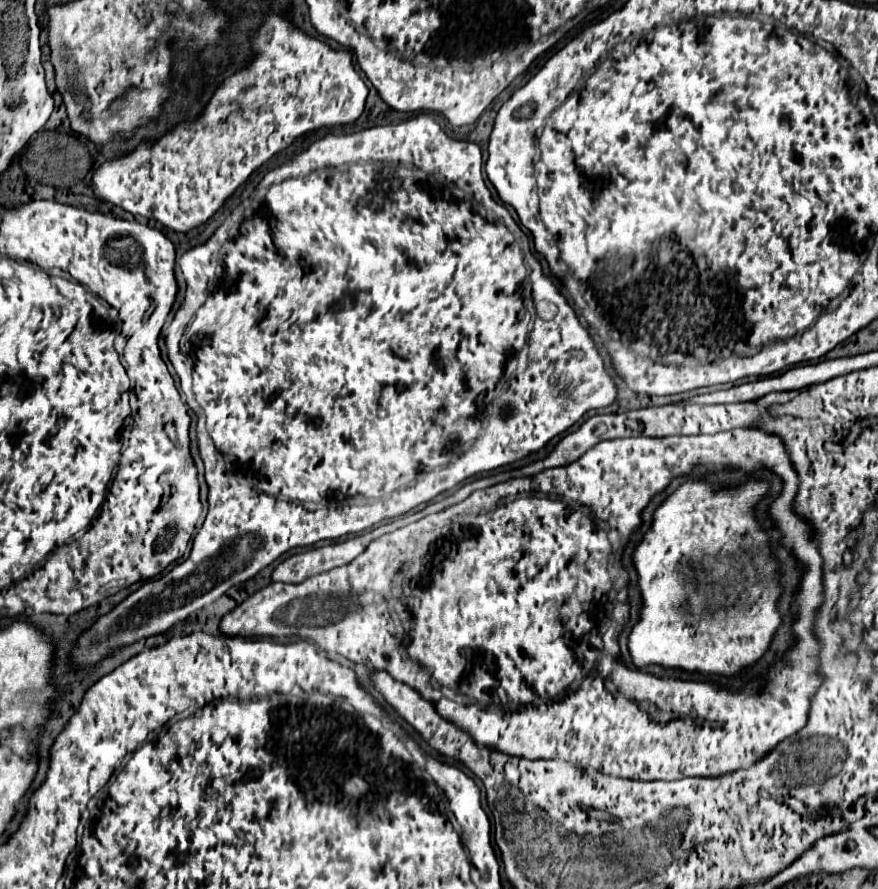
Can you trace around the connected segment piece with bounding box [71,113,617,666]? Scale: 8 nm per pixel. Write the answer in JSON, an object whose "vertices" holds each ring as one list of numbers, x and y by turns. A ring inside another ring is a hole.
{"vertices":[[421,113,421,114,419,114,419,115,417,115,417,116,415,116,415,117,413,117,413,118,412,118,412,119,410,119,410,120,407,120,407,121,404,121,404,122,401,122,401,124,385,124,385,126,373,126,373,128,367,128,367,130,361,130,361,132,353,132,353,134,327,134,327,136,323,136,323,138,319,138,319,140,315,140,315,142,311,142,311,144,309,144,309,146,307,146,307,148,305,148,305,150,303,150,303,152,299,152,299,154,297,154,297,156,293,156,293,158,291,158,291,160,287,160,287,162,285,162,285,164,281,164,281,166,277,166,277,168,273,168,273,170,269,170,269,172,267,172,267,174,265,174,265,176,263,176,263,180,261,180,261,182,259,182,259,186,257,186,257,188,255,188,255,194,253,194,253,196,251,196,251,198,247,198,247,200,243,200,243,202,241,202,241,204,239,204,239,206,237,206,237,208,235,208,235,210,233,210,233,214,231,214,231,216,229,216,229,218,227,218,227,220,225,220,225,226,227,226,227,240,225,240,225,242,223,242,223,246,221,246,221,248,219,248,219,262,217,262,217,270,215,270,215,280,213,280,213,284,209,284,209,286,207,286,207,292,209,292,209,296,207,296,207,300,205,300,205,304,203,304,203,306,201,306,201,308,199,308,199,310,197,310,197,314,195,314,195,320,193,320,193,322,191,322,191,324,189,324,189,326,187,326,187,330,185,330,185,334,183,334,183,344,185,344,185,350,187,350,187,352,189,352,189,354,191,354,191,356,195,356,195,358,197,358,197,362,195,362,195,368,193,368,193,366,191,366,191,372,193,372,193,392,195,392,195,400,197,400,197,404,199,404,199,406,201,406,201,408,203,408,203,412,205,412,205,418,207,418,207,422,205,422,205,424,207,424,207,438,197,438,197,444,199,444,199,456,201,456,201,460,203,460,203,464,205,464,205,482,207,482,207,486,209,486,209,498,207,498,207,504,209,504,209,510,207,510,207,516,205,516,205,522,203,522,203,526,201,526,201,530,199,530,199,532,197,532,197,536,195,536,195,540,193,540,193,550,191,550,191,556,189,556,189,558,187,558,187,560,185,560,185,562,183,562,183,564,177,564,177,566,175,566,175,568,173,568,173,570,171,570,171,572,167,572,167,574,163,574,163,576,161,576,161,578,155,578,155,580,149,580,149,582,145,582,145,584,143,584,143,586,141,586,141,588,139,588,139,590,137,590,137,592,133,592,133,594,131,594,131,596,127,596,127,598,125,598,125,600,123,600,123,602,121,602,121,604,119,604,119,606,117,606,117,608,113,608,113,610,111,610,111,612,109,612,109,614,105,614,105,616,101,616,101,618,99,618,99,620,97,620,97,622,95,622,95,624,93,624,93,628,91,628,91,630,89,630,89,632,85,632,85,634,83,634,83,636,81,636,81,638,79,638,79,642,77,642,77,646,75,646,75,648,73,648,73,656,71,656,71,660,73,660,73,664,75,664,75,666,91,666,91,664,97,664,97,662,99,662,99,660,103,660,103,658,105,658,105,656,109,656,109,654,111,654,111,652,115,652,115,650,117,650,117,648,121,648,121,646,125,646,125,644,133,644,133,642,137,642,137,640,141,640,141,638,147,638,147,636,153,636,153,634,161,634,161,632,165,632,165,630,169,630,169,628,171,628,171,626,173,626,173,624,177,624,177,622,181,622,181,620,185,620,185,618,187,618,187,616,189,616,189,614,191,614,191,612,195,612,195,610,199,610,199,608,203,608,203,606,207,606,207,604,211,604,211,602,215,602,215,600,217,600,217,598,219,598,219,596,221,596,221,594,225,594,225,592,227,592,227,590,229,590,229,588,233,588,233,586,237,586,237,584,241,584,241,582,247,582,247,580,249,580,249,578,253,578,253,576,255,576,255,574,257,574,257,572,259,572,259,570,263,570,263,568,267,568,267,566,269,566,269,564,273,564,273,562,275,562,275,560,277,560,277,558,281,558,281,556,283,556,283,554,285,554,285,552,289,552,289,550,291,550,291,548,301,548,301,546,313,546,313,544,315,544,315,542,319,542,319,540,337,540,337,538,341,538,341,536,347,536,347,534,359,534,359,532,363,532,363,530,367,530,367,528,373,528,373,526,375,526,375,524,379,524,379,522,381,522,381,520,387,520,387,518,395,518,395,516,403,516,403,514,407,514,407,512,409,512,409,510,413,510,413,508,417,508,417,506,419,506,419,504,427,504,427,502,429,502,429,500,433,500,433,498,435,498,435,496,439,496,439,494,443,494,443,492,447,492,447,490,453,490,453,488,455,488,455,486,459,486,459,484,461,484,461,482,463,482,463,480,467,480,467,478,471,478,471,476,475,476,475,474,481,474,481,472,491,472,491,470,497,470,497,468,501,468,501,466,507,466,507,464,513,464,513,462,517,462,517,460,523,460,523,458,527,458,527,456,531,456,531,454,535,454,535,452,539,452,539,450,541,450,541,448,545,448,545,446,547,446,547,444,549,444,549,442,551,442,551,440,553,440,553,438,555,438,555,436,559,436,559,434,563,434,563,432,567,432,567,430,569,430,569,428,571,428,571,426,573,426,573,424,577,424,577,422,579,422,579,420,581,420,581,418,583,418,583,416,585,416,585,414,587,414,587,412,589,412,589,410,597,410,597,408,607,408,607,406,611,406,611,404,613,404,613,402,615,402,615,398,617,398,617,386,615,386,615,380,613,380,613,378,611,378,611,374,609,374,609,372,607,372,607,368,605,368,605,360,603,360,603,356,601,356,601,354,599,354,599,350,597,350,597,346,595,346,595,342,593,342,593,338,591,338,591,336,589,336,589,332,587,332,587,330,585,330,585,328,583,328,583,326,581,326,581,324,579,324,579,320,577,320,577,316,575,316,575,310,573,310,573,308,571,308,571,306,569,306,569,304,567,304,567,300,565,300,565,298,563,298,563,294,561,294,561,292,559,292,559,288,557,288,557,286,555,286,555,284,553,284,553,282,551,282,551,280,549,280,549,278,547,278,547,276,543,276,543,272,541,272,541,268,539,268,539,264,537,264,537,262,535,262,535,260,537,260,537,258,535,258,535,256,533,256,533,254,529,254,529,252,531,252,531,248,527,248,527,236,525,236,525,234,523,234,523,232,521,232,521,228,519,228,519,226,517,226,517,224,515,224,515,220,513,220,513,218,511,218,511,216,509,216,509,212,507,212,507,210,505,210,505,208,503,208,503,206,501,206,501,204,497,204,497,202,495,202,495,200,493,200,493,198,491,198,491,192,489,192,489,188,487,188,487,186,485,186,485,182,483,182,483,176,481,176,481,166,483,166,483,158,481,158,481,148,479,148,479,146,477,146,477,144,473,144,473,142,465,142,465,140,453,140,453,138,449,138,449,136,447,136,447,134,445,134,445,132,443,132,443,130,441,130,441,128,439,128,439,124,437,124,437,122,436,122,436,121,435,121,435,120,434,120,434,118,433,118,433,116,432,116,432,115,431,115,431,114,426,114,426,113],[379,166,395,166,395,170,415,170,415,174,395,174,395,176,393,176,393,174,371,174,371,170,379,170],[527,274,529,274,529,278,531,278,531,284,533,284,533,296,535,296,535,302,537,302,537,300,539,300,539,298,541,298,541,296,545,296,545,294,551,294,551,302,553,302,553,304,557,304,557,308,559,308,559,314,557,314,557,316,555,316,555,318,553,318,553,320,549,320,549,322,545,322,545,320,541,320,541,318,535,318,535,324,533,324,533,330,531,330,531,338,529,338,529,356,531,356,531,360,529,360,529,368,527,368,527,370,525,370,525,372,523,372,523,374,519,374,519,376,517,376,517,380,515,380,515,398,519,398,519,402,505,402,505,400,503,400,503,402,501,402,501,400,499,400,499,402,497,402,497,400,491,400,491,398,495,398,495,396,499,396,499,392,501,392,501,388,499,388,499,382,501,382,501,380,503,380,503,378,505,378,505,374,507,374,507,370,509,370,509,372,515,372,515,368,517,368,517,354,519,354,519,352,521,352,521,348,523,348,523,346,525,346,525,342,527,342,527,336,529,336,529,322,531,322,531,314,529,314,529,310,527,310,527,306,525,306,525,300,523,300,523,296,521,296,521,294,523,294,523,286,525,286,525,280,527,280],[561,376,565,376,565,380,567,380,567,382,565,382,565,384,563,384,563,382,561,382],[283,438,289,438,289,448,287,448,287,446,285,446,285,448,283,448,283,442,281,442,281,450,279,450,279,440,283,440]]}

